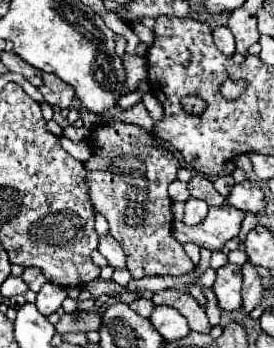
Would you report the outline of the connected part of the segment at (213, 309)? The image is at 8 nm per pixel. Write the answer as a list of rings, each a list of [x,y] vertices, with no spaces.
[[[205,290],[207,294],[207,318],[209,318],[209,324],[211,326],[217,326],[219,324],[219,316],[221,316],[221,310],[213,298],[213,292],[211,290]]]

